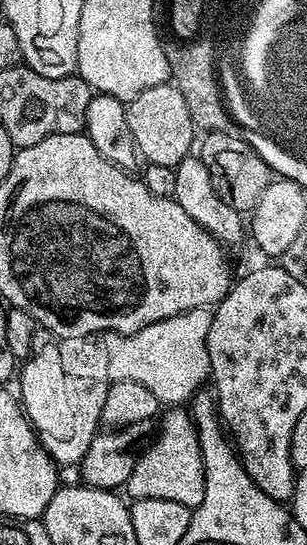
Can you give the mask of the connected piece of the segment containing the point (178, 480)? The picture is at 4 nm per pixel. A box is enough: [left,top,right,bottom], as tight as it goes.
[125,406,205,510]

